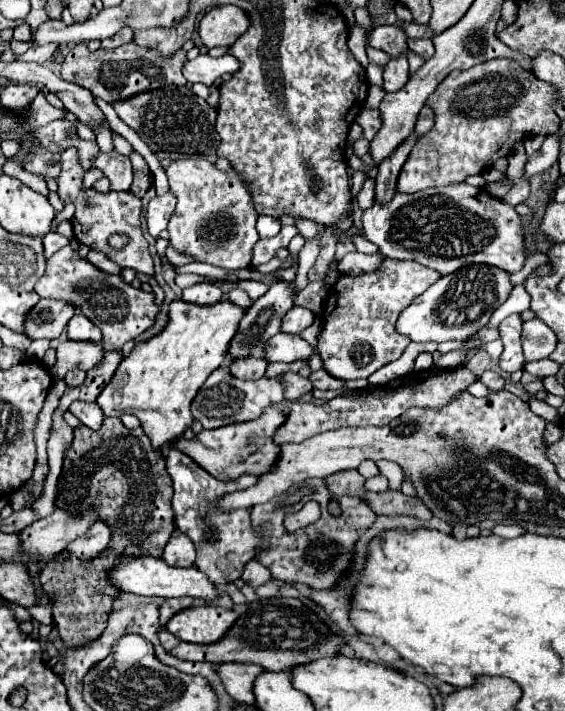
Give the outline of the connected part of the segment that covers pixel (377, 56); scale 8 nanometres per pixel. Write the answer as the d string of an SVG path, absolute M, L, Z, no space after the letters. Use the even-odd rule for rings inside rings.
M368 46L366 48L366 54L368 54L368 60L370 60L370 64L378 64L378 66L386 66L386 62L390 60L382 50L376 50L376 48L372 48L372 46Z

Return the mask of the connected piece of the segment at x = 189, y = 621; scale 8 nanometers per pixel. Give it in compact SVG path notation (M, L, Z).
M216 606L184 608L168 620L166 630L170 630L172 634L186 642L210 644L216 642L216 638L222 638L236 618L238 614L234 610Z

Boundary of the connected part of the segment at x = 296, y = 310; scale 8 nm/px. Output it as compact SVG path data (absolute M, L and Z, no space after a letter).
M294 306L282 318L282 330L288 334L300 334L304 328L308 328L312 324L312 320L314 320L312 310L302 308L302 306Z

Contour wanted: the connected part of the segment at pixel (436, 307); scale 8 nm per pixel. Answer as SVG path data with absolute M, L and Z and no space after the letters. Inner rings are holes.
M470 264L434 282L424 294L420 294L398 318L396 328L400 334L414 342L444 342L466 340L472 332L482 328L492 312L512 292L510 274L498 266Z

